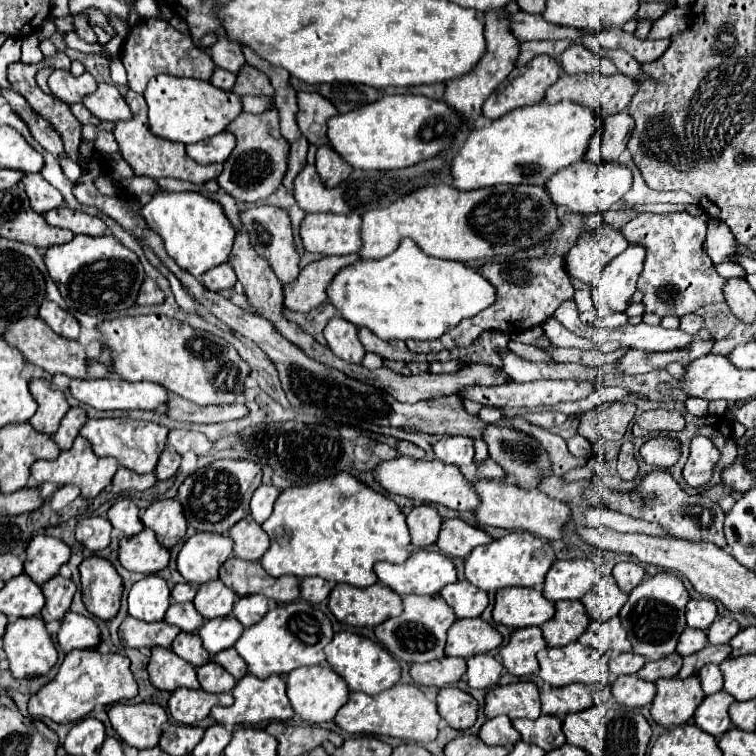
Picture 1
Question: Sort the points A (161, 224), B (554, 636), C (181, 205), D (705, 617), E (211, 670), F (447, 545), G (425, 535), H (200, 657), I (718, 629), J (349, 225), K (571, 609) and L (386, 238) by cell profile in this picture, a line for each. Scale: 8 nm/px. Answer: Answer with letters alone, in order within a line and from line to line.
A C
B K
D
E
F
G
H
I
J
L

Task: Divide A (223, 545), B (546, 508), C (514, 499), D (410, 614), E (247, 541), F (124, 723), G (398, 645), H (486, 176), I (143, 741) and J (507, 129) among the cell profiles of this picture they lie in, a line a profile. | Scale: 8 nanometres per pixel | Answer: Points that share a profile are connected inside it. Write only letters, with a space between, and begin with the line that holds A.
A
B C
D G
E
F I
H J

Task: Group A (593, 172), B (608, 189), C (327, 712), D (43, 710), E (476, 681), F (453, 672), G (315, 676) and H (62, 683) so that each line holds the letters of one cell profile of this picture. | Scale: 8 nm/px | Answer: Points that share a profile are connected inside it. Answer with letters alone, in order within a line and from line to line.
A B
C G
D H
E
F

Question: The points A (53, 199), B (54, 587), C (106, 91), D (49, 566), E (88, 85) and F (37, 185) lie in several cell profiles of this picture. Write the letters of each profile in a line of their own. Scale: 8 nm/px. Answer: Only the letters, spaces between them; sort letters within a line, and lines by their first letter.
A F
B
C
D
E

